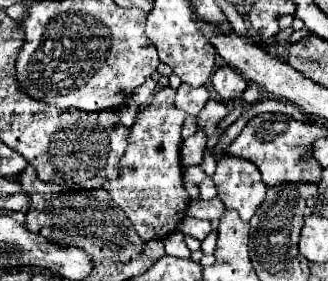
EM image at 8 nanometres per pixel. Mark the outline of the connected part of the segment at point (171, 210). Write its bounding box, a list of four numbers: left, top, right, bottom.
[104,87,190,239]

